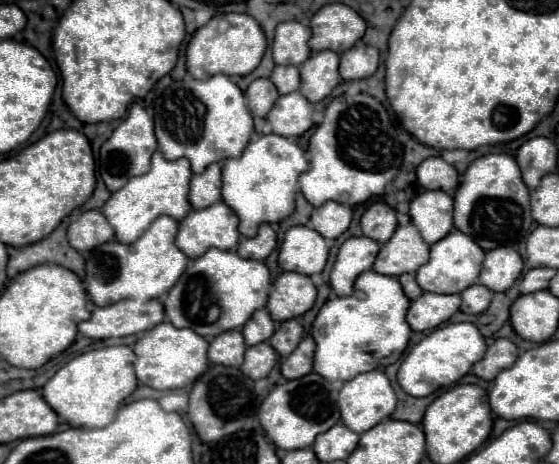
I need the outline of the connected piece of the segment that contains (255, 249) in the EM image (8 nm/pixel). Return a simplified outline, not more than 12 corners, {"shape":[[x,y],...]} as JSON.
{"shape":[[265,224],[253,238],[241,238],[241,258],[265,260],[277,246],[275,230]]}

